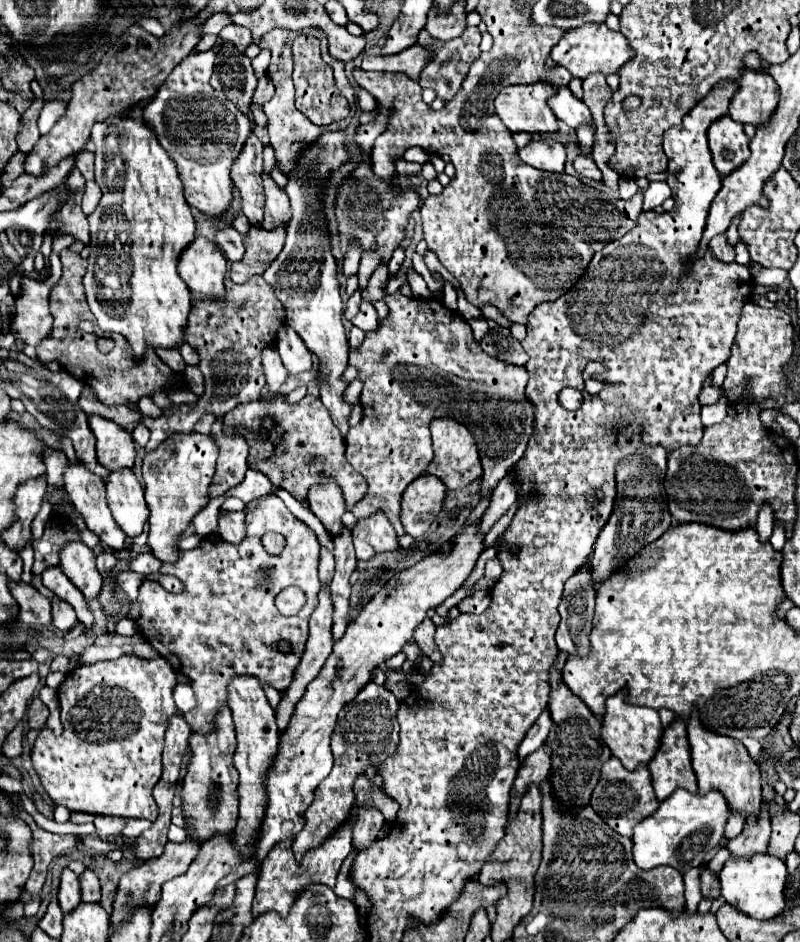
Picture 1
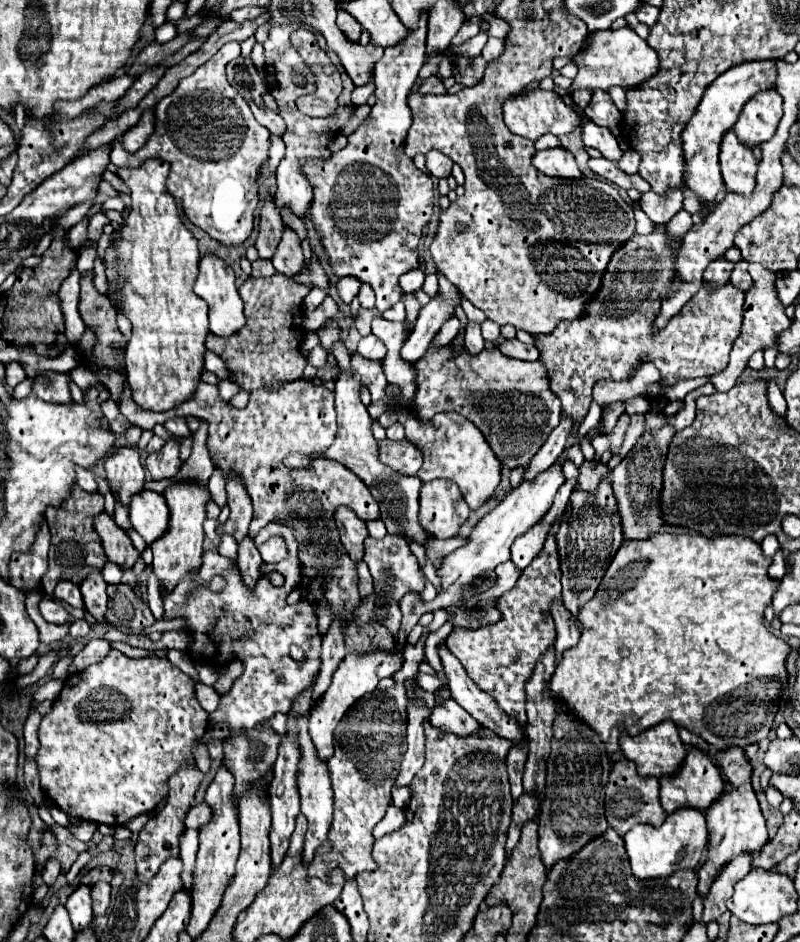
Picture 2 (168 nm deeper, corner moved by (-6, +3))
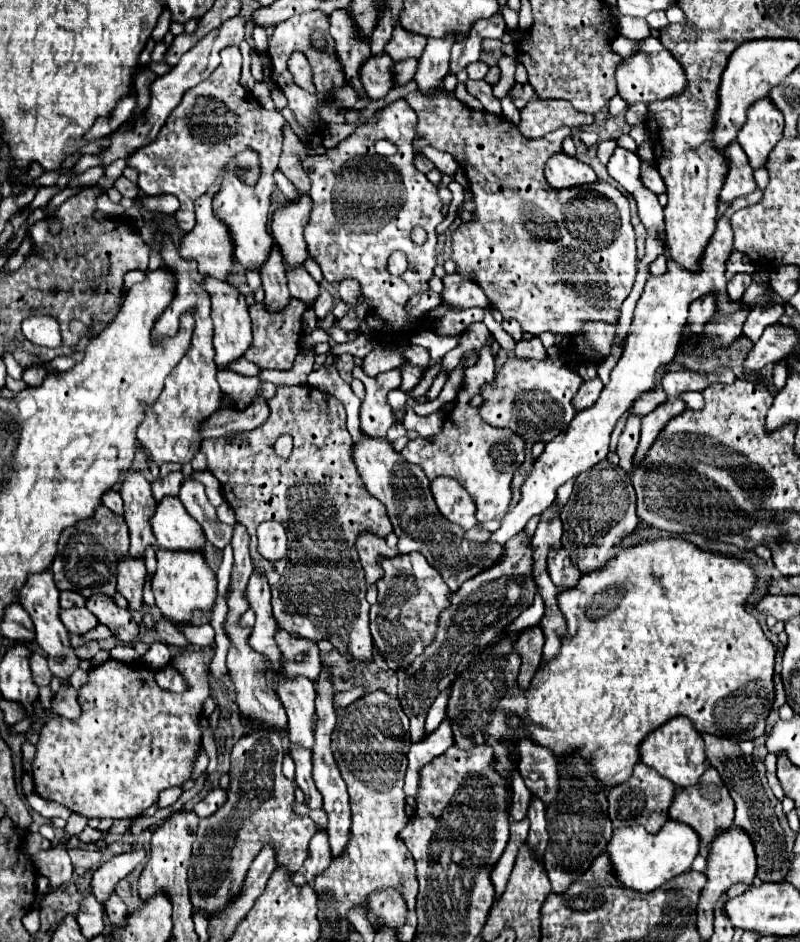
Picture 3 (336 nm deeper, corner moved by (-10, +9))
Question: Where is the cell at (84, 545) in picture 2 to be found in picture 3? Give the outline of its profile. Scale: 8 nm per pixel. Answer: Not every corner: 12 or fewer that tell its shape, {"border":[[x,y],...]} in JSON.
{"border":[[106,506],[62,532],[58,590],[116,594],[128,526]]}

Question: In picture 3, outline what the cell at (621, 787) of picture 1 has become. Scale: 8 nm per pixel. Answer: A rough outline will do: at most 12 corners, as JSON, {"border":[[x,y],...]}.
{"border":[[638,762],[608,792],[614,828],[656,834],[676,786]]}

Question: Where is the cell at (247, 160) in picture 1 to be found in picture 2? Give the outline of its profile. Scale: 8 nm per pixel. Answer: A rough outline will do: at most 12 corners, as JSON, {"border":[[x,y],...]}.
{"border":[[266,196],[260,212],[256,250],[272,258],[282,236],[280,210]]}

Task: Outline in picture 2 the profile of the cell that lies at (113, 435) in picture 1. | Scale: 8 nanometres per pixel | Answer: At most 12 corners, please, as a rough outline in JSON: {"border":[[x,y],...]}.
{"border":[[132,446],[106,458],[106,480],[120,502],[142,492],[144,468]]}

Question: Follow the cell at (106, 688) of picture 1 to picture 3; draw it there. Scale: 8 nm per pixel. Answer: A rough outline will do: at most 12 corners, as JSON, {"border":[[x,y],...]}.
{"border":[[210,652],[156,672],[108,660],[52,716],[34,792],[138,818],[192,778]]}

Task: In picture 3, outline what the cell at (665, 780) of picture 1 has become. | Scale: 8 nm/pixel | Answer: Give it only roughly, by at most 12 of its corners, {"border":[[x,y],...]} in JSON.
{"border":[[718,770],[676,794],[668,816],[702,838],[730,830],[734,800]]}

